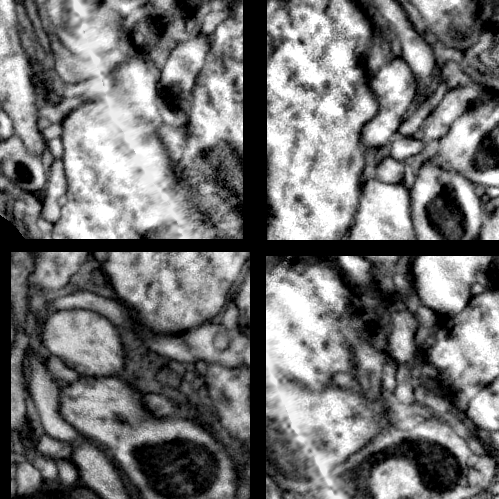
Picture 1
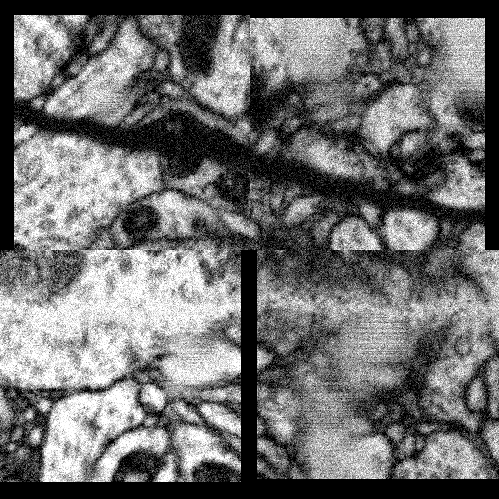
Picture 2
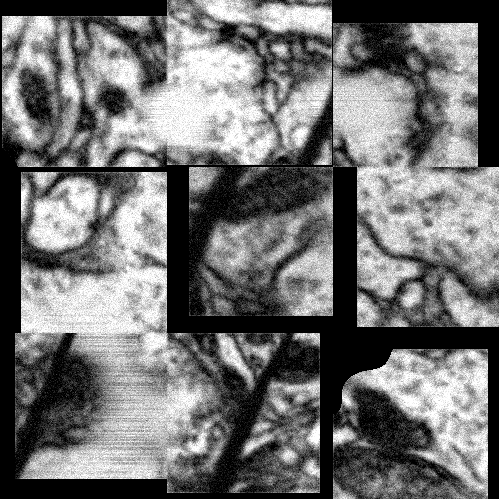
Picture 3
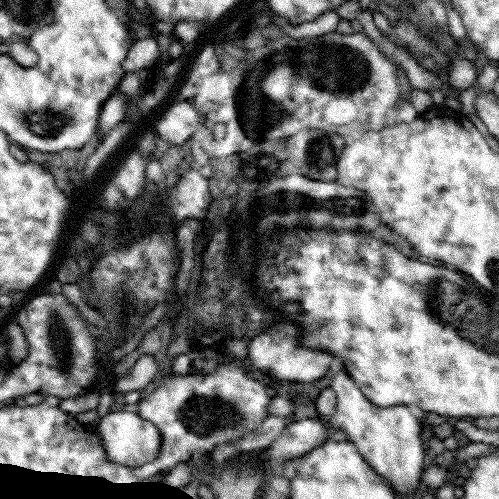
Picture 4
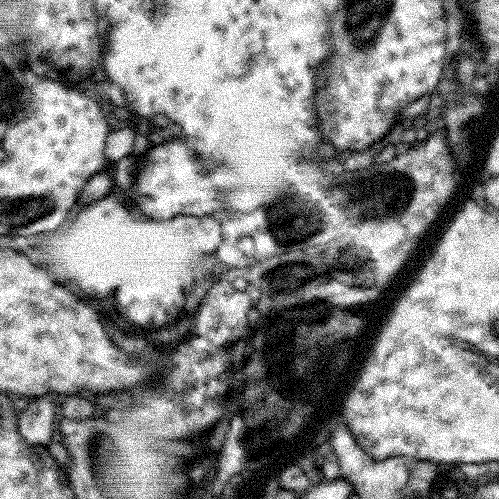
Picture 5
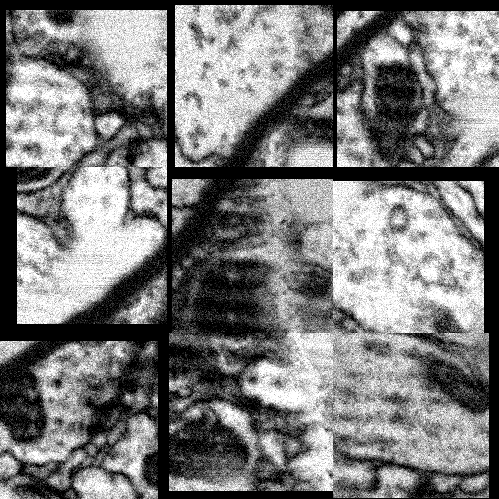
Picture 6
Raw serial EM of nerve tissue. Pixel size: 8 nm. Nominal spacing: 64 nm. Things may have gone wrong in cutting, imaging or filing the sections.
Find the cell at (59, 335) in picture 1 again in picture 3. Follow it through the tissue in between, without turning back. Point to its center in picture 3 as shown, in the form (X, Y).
(66, 218)

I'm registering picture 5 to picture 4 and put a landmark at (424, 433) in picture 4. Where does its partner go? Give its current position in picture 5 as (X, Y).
(421, 483)

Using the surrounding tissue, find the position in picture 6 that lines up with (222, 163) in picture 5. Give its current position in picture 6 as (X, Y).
(210, 146)

